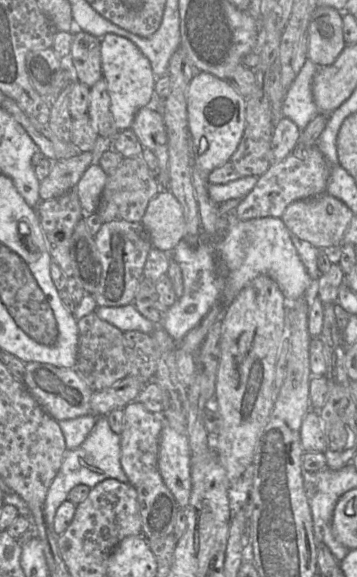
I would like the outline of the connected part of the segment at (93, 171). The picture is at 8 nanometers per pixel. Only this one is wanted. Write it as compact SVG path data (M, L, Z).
M92 163L76 184L84 215L96 212L107 177L108 175L97 163Z

